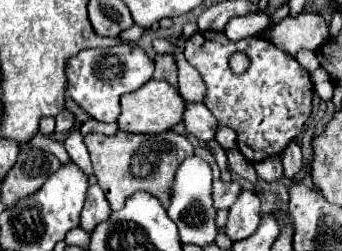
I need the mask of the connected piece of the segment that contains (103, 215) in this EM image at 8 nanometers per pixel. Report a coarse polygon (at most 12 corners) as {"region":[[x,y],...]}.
{"region":[[98,185],[86,195],[80,227],[94,231],[112,209]]}

